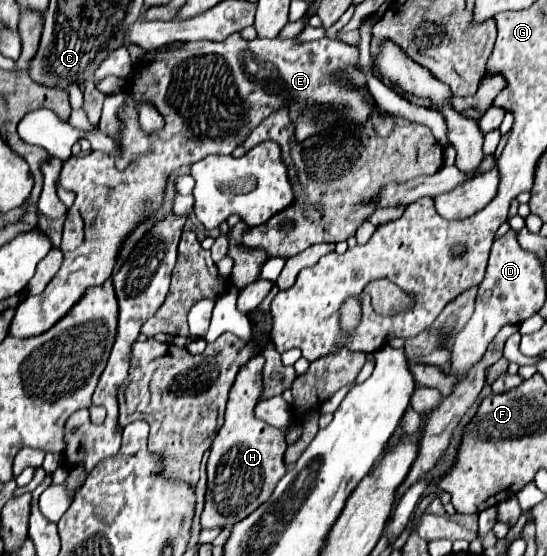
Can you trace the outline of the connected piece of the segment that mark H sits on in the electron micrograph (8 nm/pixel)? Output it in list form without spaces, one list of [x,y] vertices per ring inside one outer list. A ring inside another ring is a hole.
[[[253,356],[237,374],[229,392],[225,422],[217,432],[211,454],[207,460],[207,494],[205,508],[201,512],[201,528],[225,528],[235,526],[257,510],[273,494],[277,482],[287,472],[283,452],[287,448],[285,432],[257,420],[253,408],[261,398],[261,368],[265,356]]]

